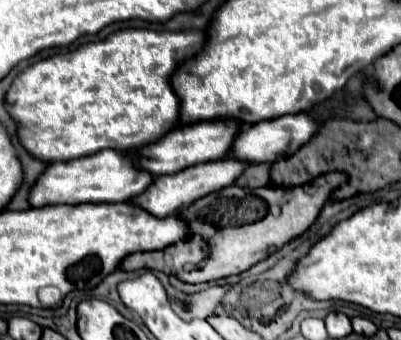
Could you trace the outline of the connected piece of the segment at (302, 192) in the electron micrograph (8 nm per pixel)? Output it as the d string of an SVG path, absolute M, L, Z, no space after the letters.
M330 172L324 174L310 184L304 186L294 186L294 188L274 188L274 186L264 186L264 188L246 188L260 196L268 212L256 222L242 224L242 226L214 226L210 222L202 224L202 250L192 250L188 248L188 240L178 242L174 246L164 248L162 252L134 252L124 256L120 262L120 270L134 272L140 268L150 268L150 270L160 270L164 274L176 274L178 280L188 282L188 284L198 284L198 282L210 282L210 280L220 280L232 274L240 274L254 266L256 262L264 260L270 252L286 244L288 240L300 236L318 216L320 208L330 200L332 190L336 190L342 182L346 182L346 176L340 172Z

